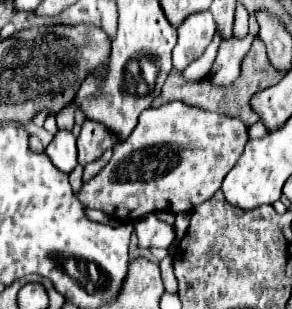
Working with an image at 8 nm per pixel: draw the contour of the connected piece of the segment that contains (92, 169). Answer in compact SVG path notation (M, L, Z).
M108 149L102 157L98 157L96 161L92 161L92 163L88 163L88 165L84 165L84 181L88 181L88 179L92 179L108 161L110 161L110 157L112 157L112 151Z

